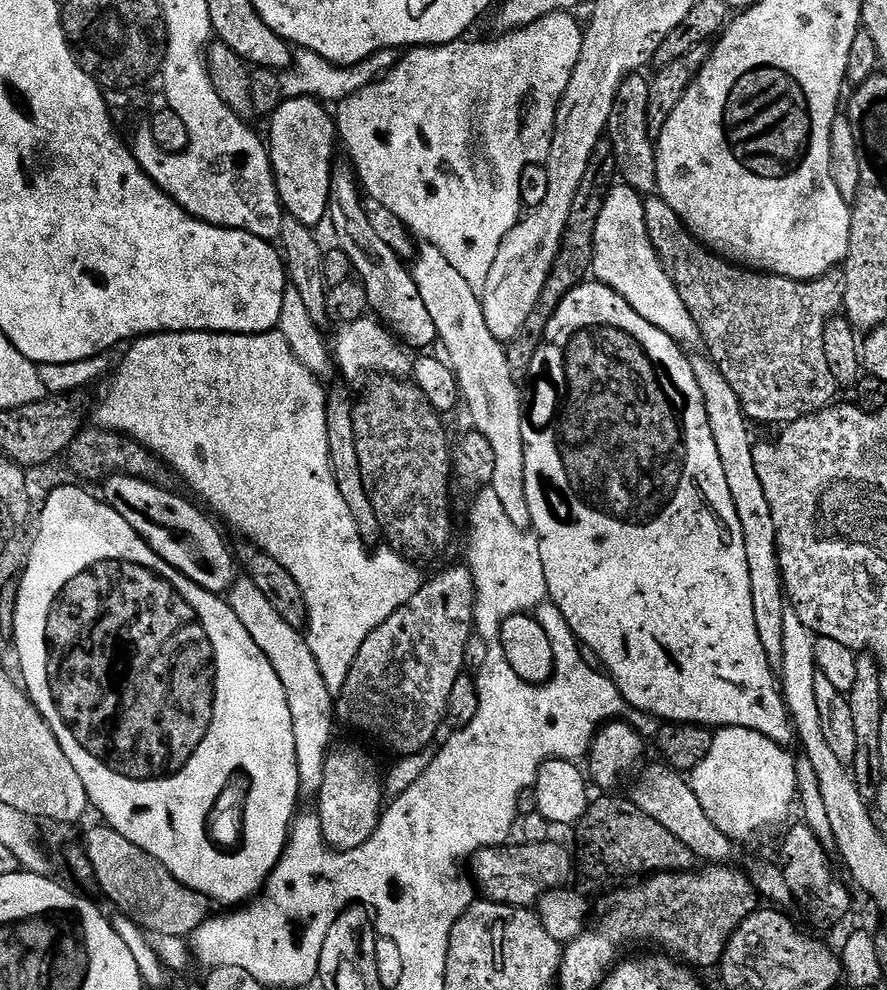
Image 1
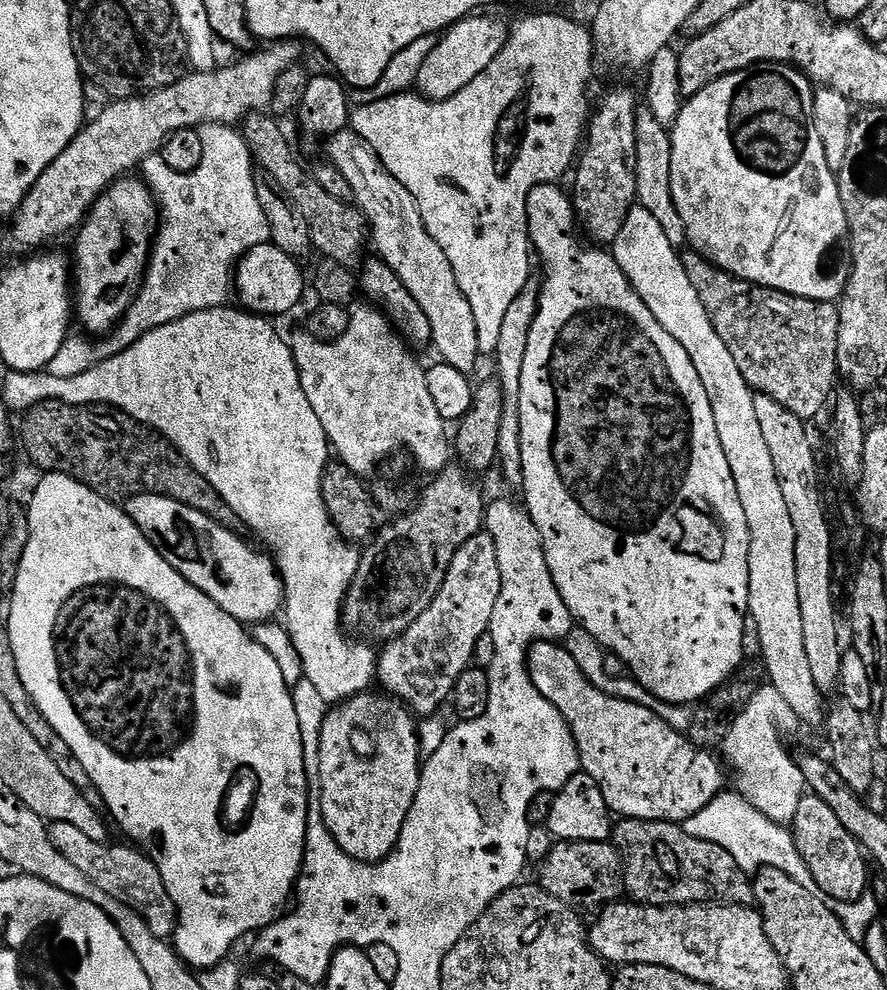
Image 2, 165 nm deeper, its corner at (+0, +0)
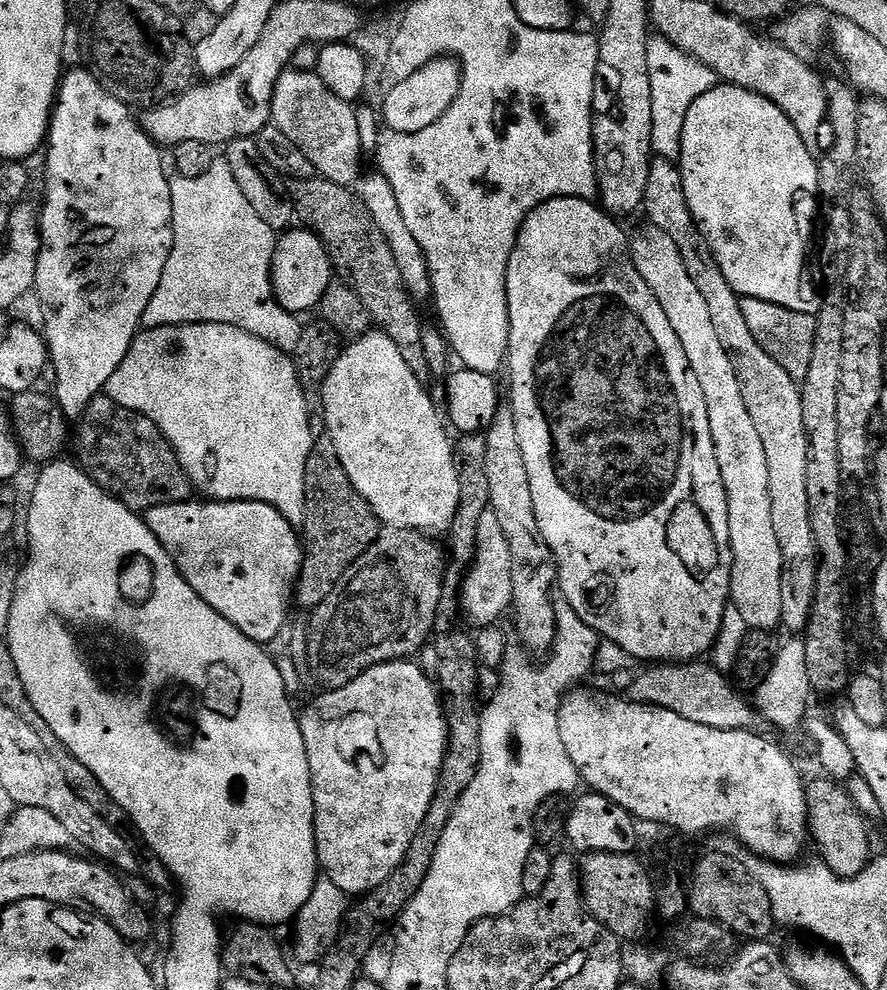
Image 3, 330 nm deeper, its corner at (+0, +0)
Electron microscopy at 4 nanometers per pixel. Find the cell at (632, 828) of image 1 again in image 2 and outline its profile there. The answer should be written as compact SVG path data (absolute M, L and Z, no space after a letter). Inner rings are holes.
M621 819L612 829L610 843L620 856L624 868L624 892L637 904L649 904L655 908L669 908L672 904L742 904L751 905L754 890L749 873L734 860L733 855L713 842L702 841L686 834L679 823L671 820Z

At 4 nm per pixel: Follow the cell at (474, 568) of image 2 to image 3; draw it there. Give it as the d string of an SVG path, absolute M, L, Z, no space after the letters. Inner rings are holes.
M489 510L482 514L478 522L478 546L476 557L468 573L464 575L464 584L460 587L460 607L463 615L472 626L483 626L503 621L503 616L512 607L514 582L512 581L512 559L506 534L498 522L498 517Z

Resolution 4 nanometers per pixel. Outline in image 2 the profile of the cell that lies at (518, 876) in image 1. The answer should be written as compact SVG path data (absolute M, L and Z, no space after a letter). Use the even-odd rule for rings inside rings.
M569 840L553 843L550 854L546 854L539 868L540 887L577 910L599 910L606 904L615 904L624 892L624 868L620 865L616 848L610 842Z

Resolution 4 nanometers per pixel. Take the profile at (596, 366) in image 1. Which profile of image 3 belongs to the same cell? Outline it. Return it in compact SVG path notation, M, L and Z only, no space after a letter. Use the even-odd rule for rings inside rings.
M556 196L547 200L533 210L526 219L524 227L516 236L516 245L510 254L510 262L506 270L506 294L508 295L508 313L510 314L510 338L508 339L508 355L506 357L506 373L512 379L512 401L510 407L514 414L514 422L518 426L518 442L522 442L522 458L526 458L526 474L530 474L530 494L534 494L534 514L538 518L538 530L542 530L542 538L546 538L546 546L556 559L558 569L558 592L563 603L570 605L574 614L595 630L596 635L605 641L613 640L619 651L626 651L633 656L636 662L654 660L650 662L696 662L707 657L716 647L716 639L720 627L724 625L724 611L730 606L732 594L732 547L730 546L730 514L728 513L728 499L726 486L722 486L722 470L718 466L718 454L714 446L714 438L710 430L710 414L706 410L706 398L702 394L702 386L698 386L698 378L694 378L694 370L686 358L686 350L682 350L682 342L678 342L678 334L674 334L674 326L670 326L670 318L666 318L666 310L654 298L650 286L638 274L632 261L630 251L630 236L619 228L617 221L609 216L599 203L574 198L573 196Z

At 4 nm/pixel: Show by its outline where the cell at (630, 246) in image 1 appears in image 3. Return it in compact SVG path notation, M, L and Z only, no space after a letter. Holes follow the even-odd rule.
M643 226L630 236L632 261L642 274L646 286L658 298L662 310L666 310L666 318L670 318L670 326L674 326L674 334L678 334L678 342L682 342L682 350L686 350L686 358L694 370L694 378L698 378L698 386L702 386L702 394L706 398L706 410L710 414L710 430L714 438L714 446L718 454L718 466L722 470L722 486L726 486L728 513L730 514L730 546L732 547L732 594L731 607L746 618L749 629L776 630L781 627L782 618L782 546L778 542L778 533L774 530L774 517L770 511L770 470L766 467L766 449L762 446L762 438L758 438L758 430L750 419L750 410L746 410L746 401L742 399L742 386L738 382L738 374L732 365L728 351L718 342L718 333L714 331L714 322L710 322L710 310L698 286L686 274L686 262L682 262L682 254L678 254L678 246L662 230L651 226Z

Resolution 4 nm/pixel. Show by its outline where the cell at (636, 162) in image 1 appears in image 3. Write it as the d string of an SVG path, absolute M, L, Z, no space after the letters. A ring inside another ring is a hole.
M659 158L653 159L650 166L650 178L646 178L646 194L644 195L644 203L642 205L643 215L648 215L647 223L651 227L662 230L662 234L668 235L673 241L674 246L678 246L678 254L682 254L682 262L686 262L686 274L690 274L690 279L694 282L694 286L698 286L698 291L702 293L702 299L706 301L706 307L710 310L710 322L714 322L714 331L718 333L718 342L722 342L724 349L728 351L728 356L732 359L734 370L738 374L738 382L742 386L742 399L746 401L746 410L750 410L750 419L754 422L754 427L758 430L758 438L762 438L762 446L766 449L766 467L770 470L770 511L774 517L774 530L778 533L778 542L782 546L782 618L781 625L786 629L789 628L792 634L800 634L807 629L808 619L812 613L814 606L814 586L818 578L818 570L816 569L816 562L818 553L816 550L816 543L814 542L814 530L810 526L810 501L806 495L806 462L808 461L808 439L806 438L806 422L802 422L802 398L800 397L800 384L790 378L790 374L786 374L786 370L782 370L782 366L778 366L778 362L774 362L774 358L770 358L770 354L766 354L766 350L762 350L762 346L758 346L758 342L754 338L754 334L750 334L750 326L746 326L746 317L742 315L742 306L740 305L741 297L737 296L736 292L730 286L730 282L726 282L726 274L722 274L722 270L718 266L718 262L714 258L714 254L708 249L708 243L704 241L704 235L698 230L698 226L694 222L694 218L690 214L690 206L686 202L686 194L682 186L682 174L679 167L671 160L662 160Z

